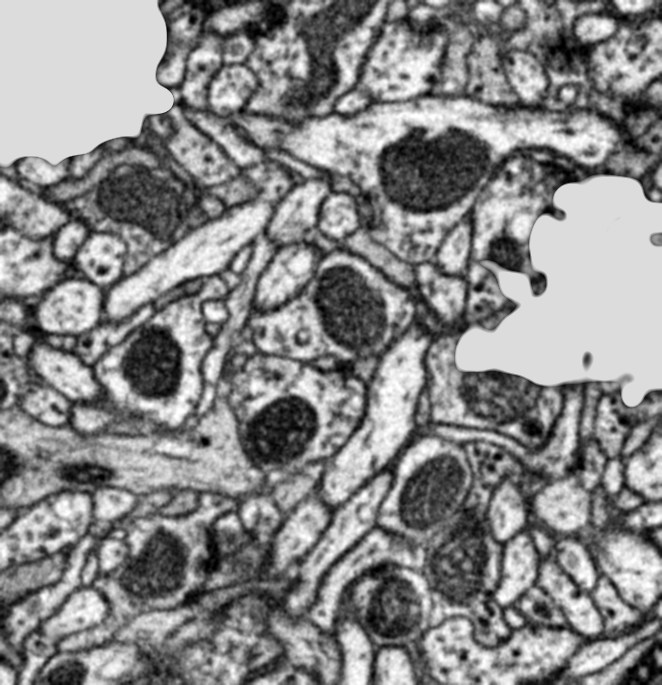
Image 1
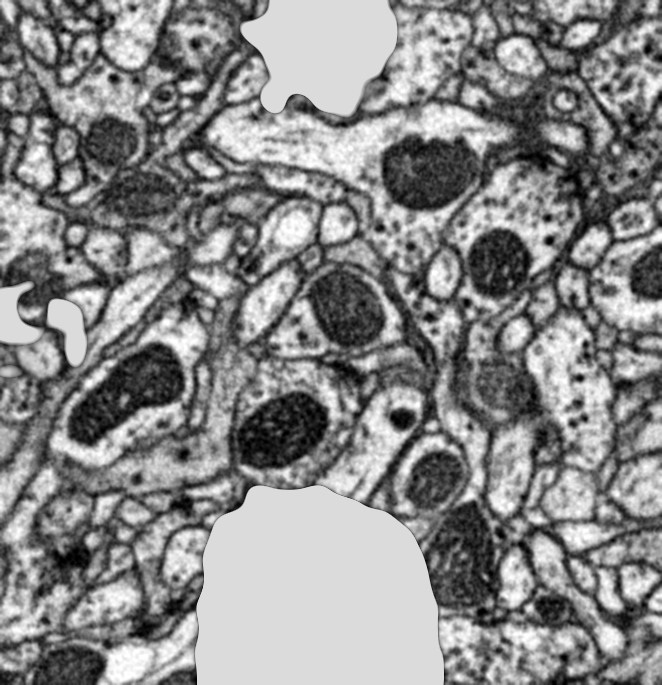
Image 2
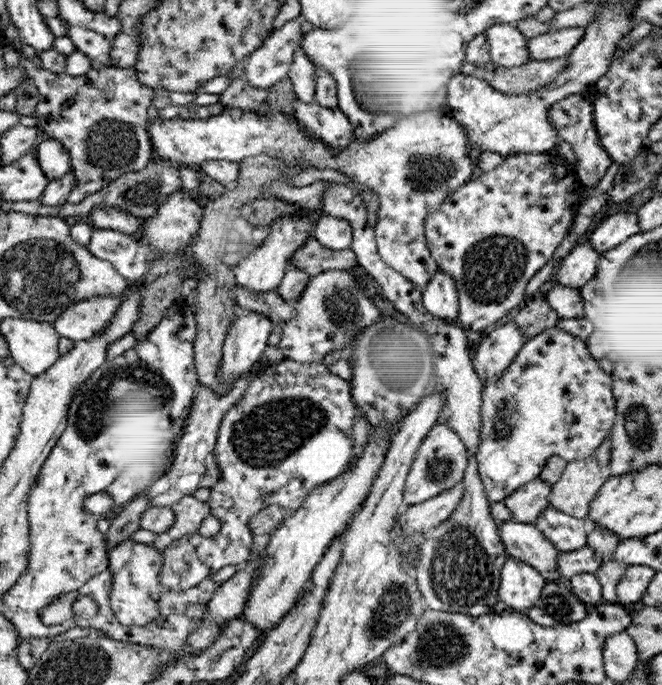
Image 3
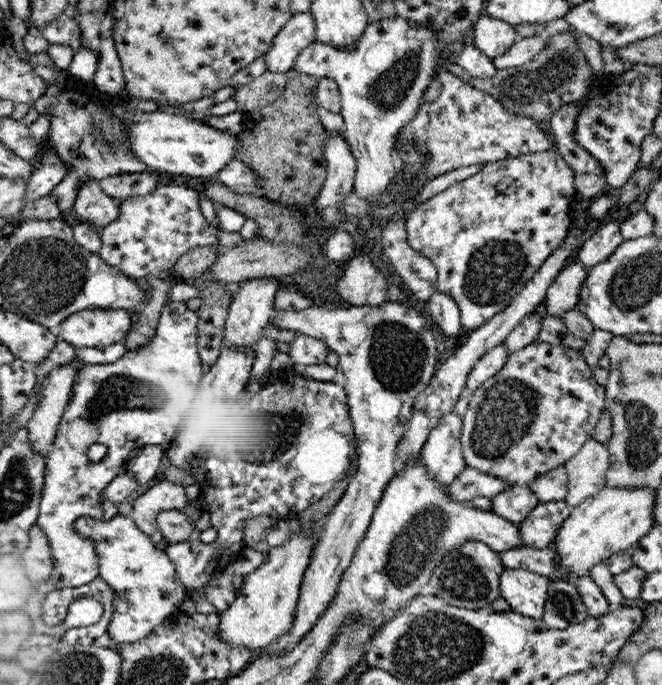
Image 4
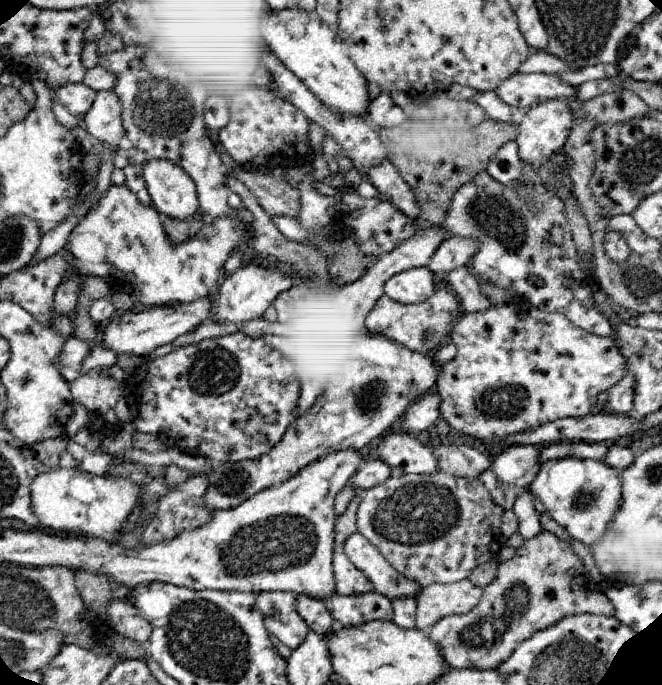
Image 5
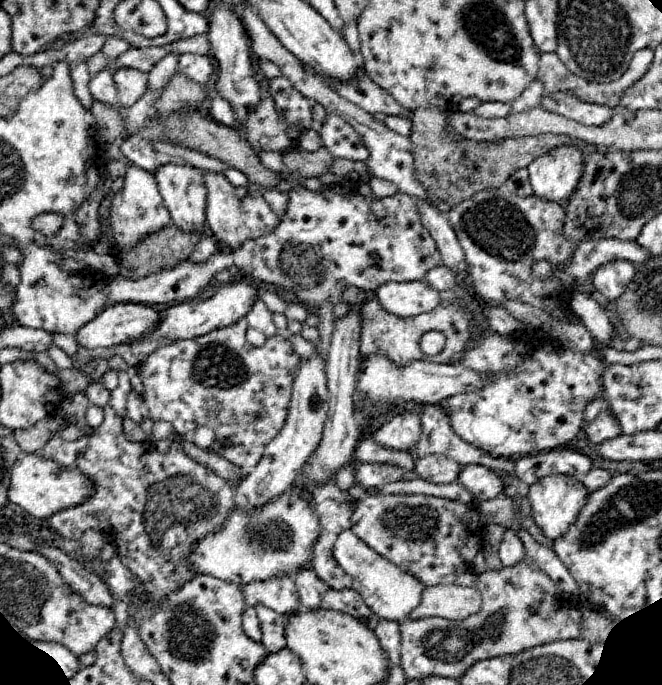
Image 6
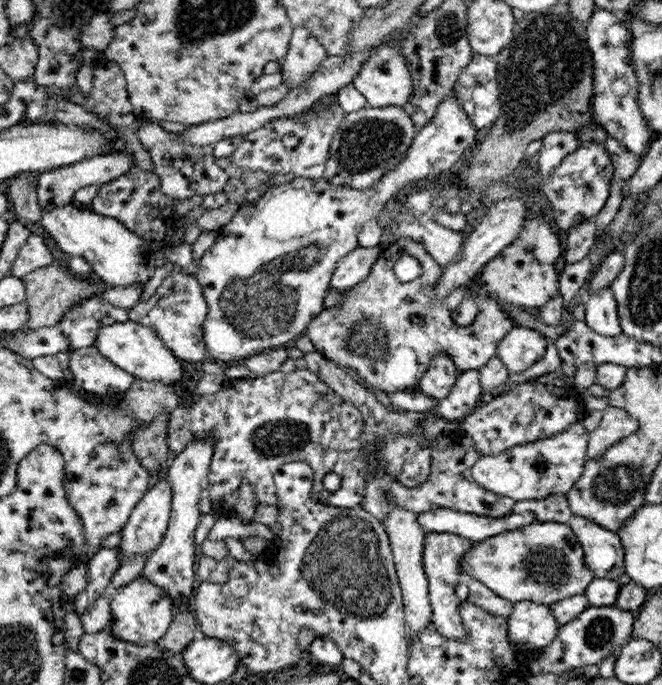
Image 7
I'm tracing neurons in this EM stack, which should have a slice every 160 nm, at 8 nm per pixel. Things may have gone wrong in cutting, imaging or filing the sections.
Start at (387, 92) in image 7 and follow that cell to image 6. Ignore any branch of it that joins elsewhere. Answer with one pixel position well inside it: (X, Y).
(555, 176)

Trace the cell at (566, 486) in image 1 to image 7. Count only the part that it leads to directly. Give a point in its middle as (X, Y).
(617, 424)

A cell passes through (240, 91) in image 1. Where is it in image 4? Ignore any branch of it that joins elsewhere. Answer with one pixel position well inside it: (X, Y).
(299, 34)

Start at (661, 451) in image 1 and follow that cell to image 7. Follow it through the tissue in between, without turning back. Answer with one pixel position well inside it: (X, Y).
(544, 563)

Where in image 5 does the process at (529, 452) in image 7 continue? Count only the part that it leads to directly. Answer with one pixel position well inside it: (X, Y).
(387, 581)

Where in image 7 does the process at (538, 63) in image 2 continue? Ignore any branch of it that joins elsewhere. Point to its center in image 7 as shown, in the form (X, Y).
(491, 27)

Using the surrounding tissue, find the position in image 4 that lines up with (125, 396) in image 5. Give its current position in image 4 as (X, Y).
(211, 518)

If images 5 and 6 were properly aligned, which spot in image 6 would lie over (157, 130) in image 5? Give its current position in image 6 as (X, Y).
(170, 120)

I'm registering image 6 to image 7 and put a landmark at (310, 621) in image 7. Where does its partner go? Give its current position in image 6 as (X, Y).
(120, 526)

